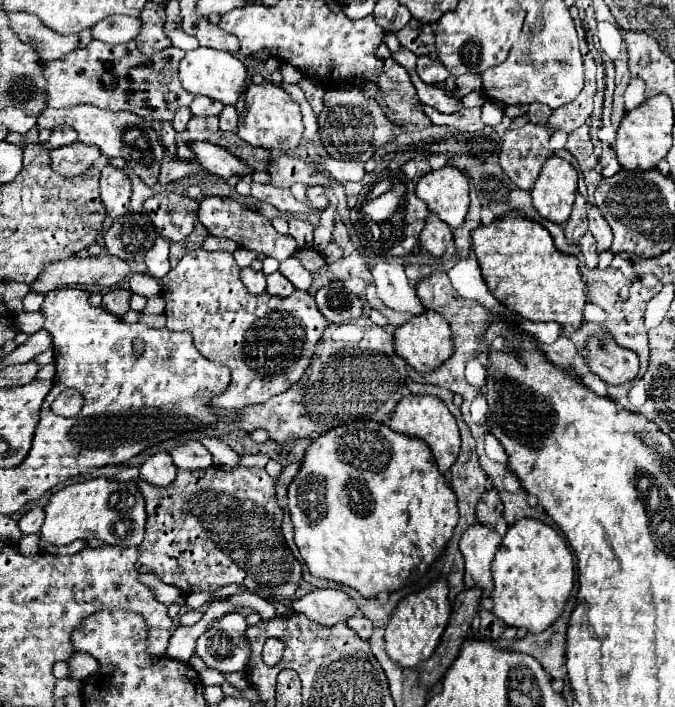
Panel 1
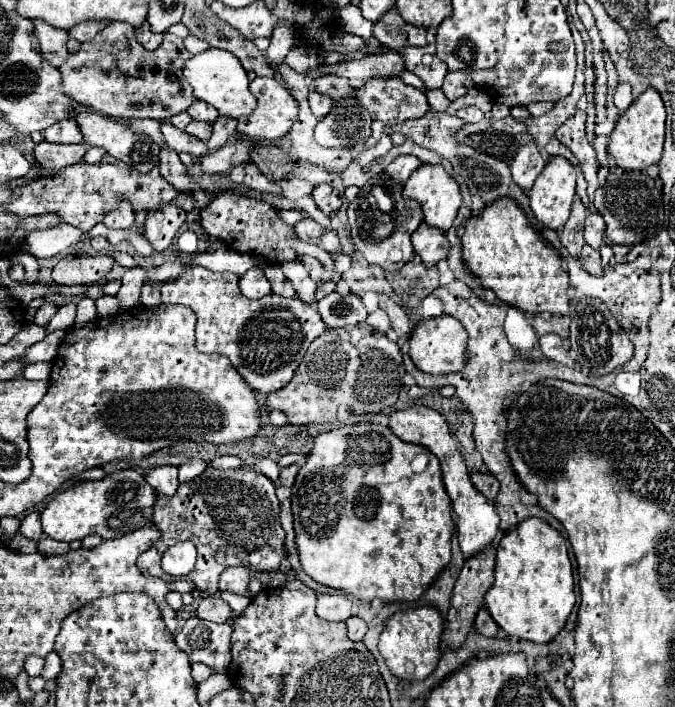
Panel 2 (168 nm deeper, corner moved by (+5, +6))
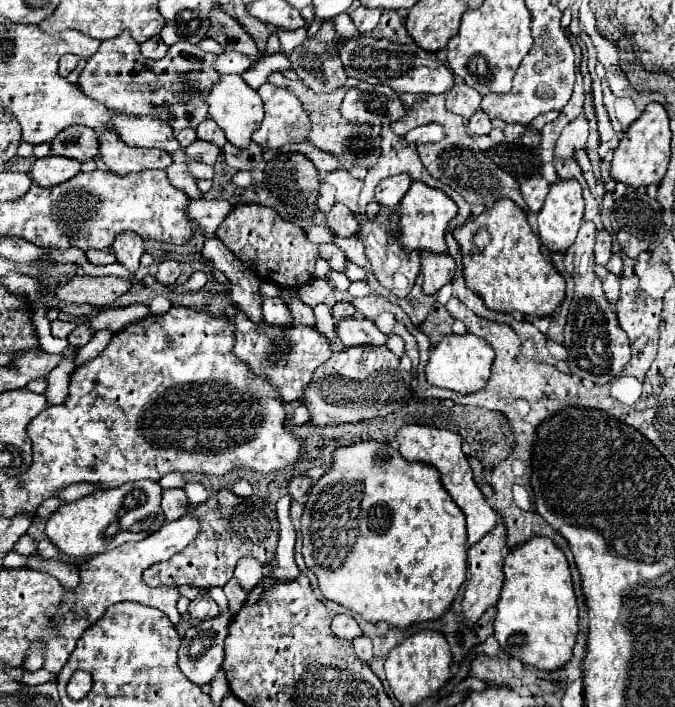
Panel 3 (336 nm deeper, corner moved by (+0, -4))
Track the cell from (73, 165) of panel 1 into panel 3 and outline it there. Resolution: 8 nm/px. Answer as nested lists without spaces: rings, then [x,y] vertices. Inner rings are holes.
[[[46,156],[36,160],[36,164],[32,166],[32,182],[42,188],[50,188],[74,178],[78,172],[80,172],[78,162],[62,156]]]

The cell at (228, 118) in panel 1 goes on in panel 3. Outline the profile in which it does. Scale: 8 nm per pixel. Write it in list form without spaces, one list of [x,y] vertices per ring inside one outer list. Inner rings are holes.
[[[230,142],[222,148],[224,152],[224,158],[226,158],[226,164],[230,168],[236,168],[236,170],[258,170],[262,166],[262,146],[258,146],[256,142],[252,142],[246,150],[240,150],[236,146],[232,146]]]

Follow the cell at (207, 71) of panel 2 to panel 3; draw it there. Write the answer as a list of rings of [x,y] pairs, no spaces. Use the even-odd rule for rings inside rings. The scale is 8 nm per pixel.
[[[224,74],[222,80],[214,86],[214,90],[208,96],[208,112],[210,118],[224,130],[226,140],[234,144],[236,148],[248,148],[252,142],[252,134],[258,130],[258,126],[264,120],[262,100],[256,90],[252,90],[240,74]]]

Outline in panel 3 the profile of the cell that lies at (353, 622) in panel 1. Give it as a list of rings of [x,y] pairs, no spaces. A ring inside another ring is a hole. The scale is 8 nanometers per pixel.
[[[358,636],[358,638],[352,640],[352,644],[354,644],[354,650],[356,650],[358,658],[368,664],[372,660],[372,640],[366,638],[366,636]]]

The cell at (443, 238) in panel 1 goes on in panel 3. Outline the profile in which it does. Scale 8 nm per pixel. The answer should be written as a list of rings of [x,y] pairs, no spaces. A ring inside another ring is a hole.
[[[420,254],[422,288],[428,296],[436,294],[444,284],[452,282],[456,264],[450,254]]]

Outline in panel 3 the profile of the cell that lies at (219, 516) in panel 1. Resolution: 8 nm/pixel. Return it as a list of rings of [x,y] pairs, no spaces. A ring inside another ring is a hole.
[[[220,490],[204,504],[190,508],[190,514],[198,514],[198,518],[202,518],[202,534],[198,534],[198,538],[182,552],[174,554],[174,558],[146,568],[144,582],[148,586],[188,584],[210,590],[214,586],[224,586],[232,578],[234,566],[240,558],[254,556],[260,564],[266,564],[276,552],[278,520],[274,506],[268,502],[258,498],[240,498],[230,490]]]

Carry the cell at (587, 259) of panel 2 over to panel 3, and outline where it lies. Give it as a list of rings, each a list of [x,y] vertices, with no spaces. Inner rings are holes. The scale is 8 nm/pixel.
[[[596,266],[594,270],[596,270],[598,278],[600,278],[602,284],[604,284],[604,294],[606,294],[606,298],[610,300],[610,304],[616,304],[616,302],[620,300],[620,278],[614,276],[614,274],[610,274],[610,272],[608,272],[606,268],[602,268],[602,266]]]

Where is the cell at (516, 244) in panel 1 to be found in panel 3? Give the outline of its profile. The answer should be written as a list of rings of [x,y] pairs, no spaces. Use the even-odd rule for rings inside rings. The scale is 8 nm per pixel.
[[[500,198],[480,216],[456,228],[454,238],[464,258],[466,286],[482,296],[496,312],[518,310],[526,316],[550,316],[564,298],[564,278],[546,262],[540,240],[532,232],[526,214],[510,198]]]

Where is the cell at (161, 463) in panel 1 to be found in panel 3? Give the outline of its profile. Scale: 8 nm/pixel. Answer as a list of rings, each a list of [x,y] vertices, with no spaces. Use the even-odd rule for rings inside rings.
[[[172,488],[172,490],[164,490],[162,494],[162,510],[166,520],[180,520],[182,516],[188,514],[188,500],[182,488]]]

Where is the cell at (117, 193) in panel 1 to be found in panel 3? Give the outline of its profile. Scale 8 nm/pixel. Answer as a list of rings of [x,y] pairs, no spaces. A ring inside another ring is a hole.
[[[120,234],[112,246],[116,262],[122,264],[130,274],[136,274],[140,266],[140,256],[144,254],[144,242],[138,234]]]

